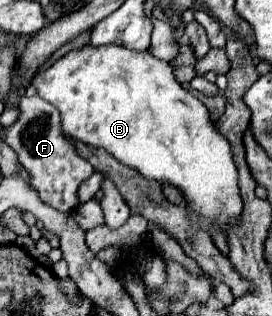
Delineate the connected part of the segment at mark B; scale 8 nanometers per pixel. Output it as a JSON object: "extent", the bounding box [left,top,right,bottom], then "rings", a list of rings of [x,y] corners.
{"extent":[33,46,241,230],"rings":[[[83,46],[61,56],[53,66],[33,78],[37,94],[61,112],[65,134],[75,140],[103,148],[119,162],[139,170],[149,180],[169,182],[177,186],[185,200],[205,222],[217,222],[221,230],[233,224],[241,212],[241,196],[237,194],[237,170],[231,160],[229,142],[219,134],[209,118],[209,110],[191,96],[175,80],[169,62],[155,58],[151,52],[133,52],[123,46]]]}

